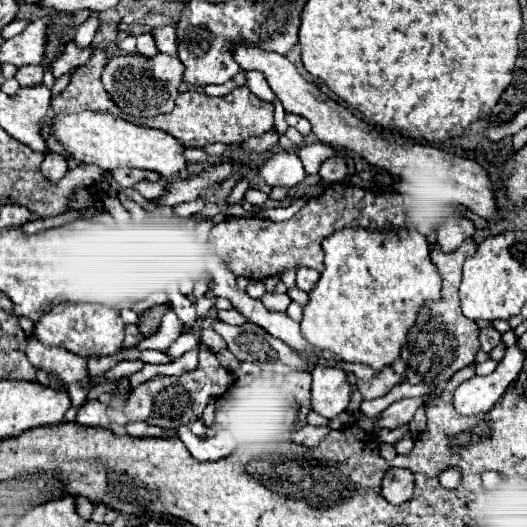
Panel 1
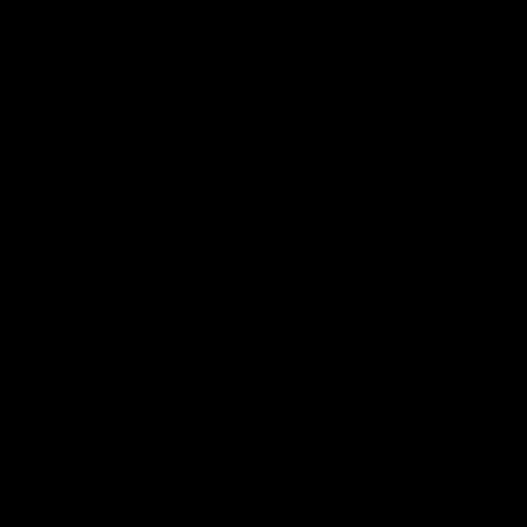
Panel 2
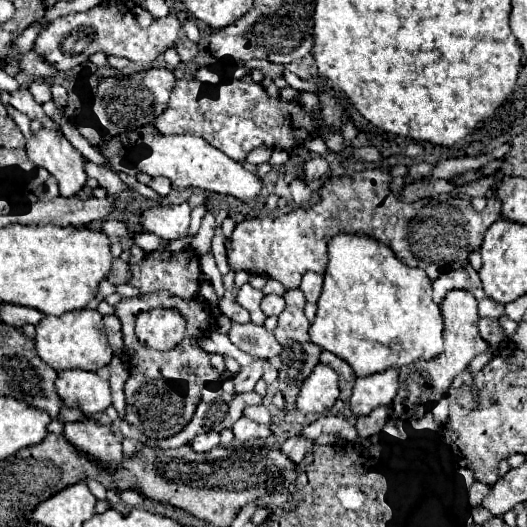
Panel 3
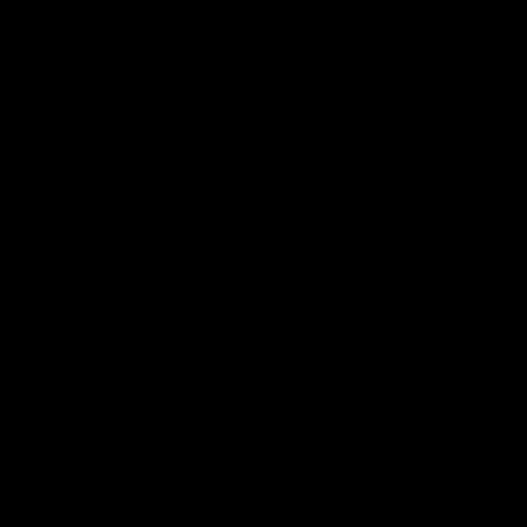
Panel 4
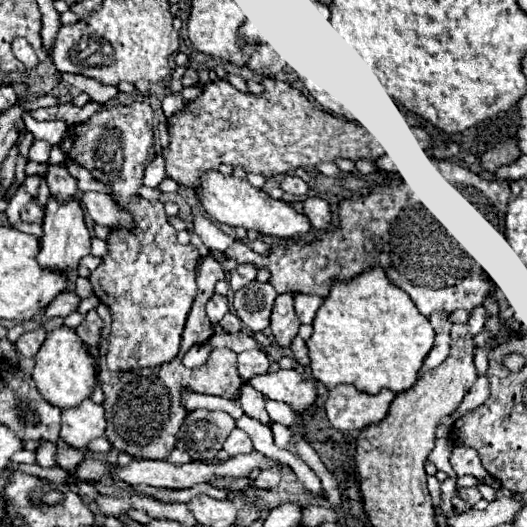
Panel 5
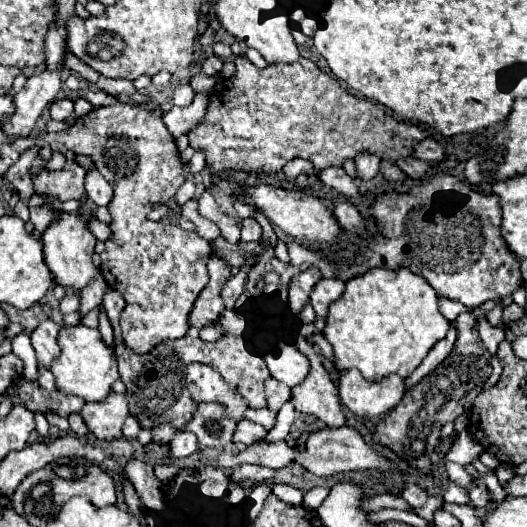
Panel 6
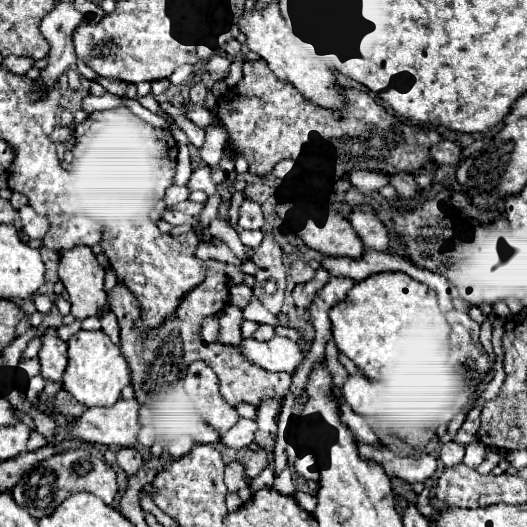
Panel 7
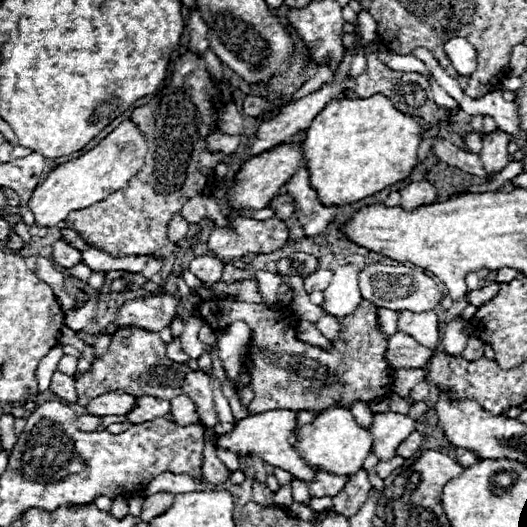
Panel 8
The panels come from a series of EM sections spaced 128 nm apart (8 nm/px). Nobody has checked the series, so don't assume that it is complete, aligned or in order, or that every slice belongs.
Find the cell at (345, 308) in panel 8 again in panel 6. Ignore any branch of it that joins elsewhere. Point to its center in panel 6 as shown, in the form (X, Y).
(286, 365)

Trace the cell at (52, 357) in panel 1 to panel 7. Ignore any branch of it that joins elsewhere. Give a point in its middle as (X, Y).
(119, 426)

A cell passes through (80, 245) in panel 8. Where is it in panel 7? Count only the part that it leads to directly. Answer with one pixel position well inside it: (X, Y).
(236, 74)

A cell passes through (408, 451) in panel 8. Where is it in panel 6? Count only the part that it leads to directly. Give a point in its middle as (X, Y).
(150, 489)

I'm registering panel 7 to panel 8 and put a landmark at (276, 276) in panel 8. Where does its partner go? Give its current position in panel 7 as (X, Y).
(254, 279)

